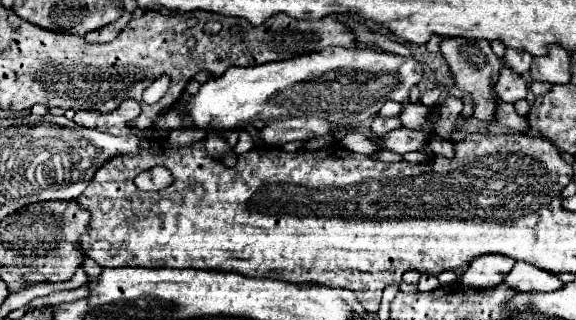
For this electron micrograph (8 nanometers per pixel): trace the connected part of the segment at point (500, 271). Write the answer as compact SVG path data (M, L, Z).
M500 255L476 257L476 261L470 261L468 271L462 273L462 283L476 289L496 287L504 281L504 275L512 269L514 263L516 261L512 261L512 257L500 257Z

